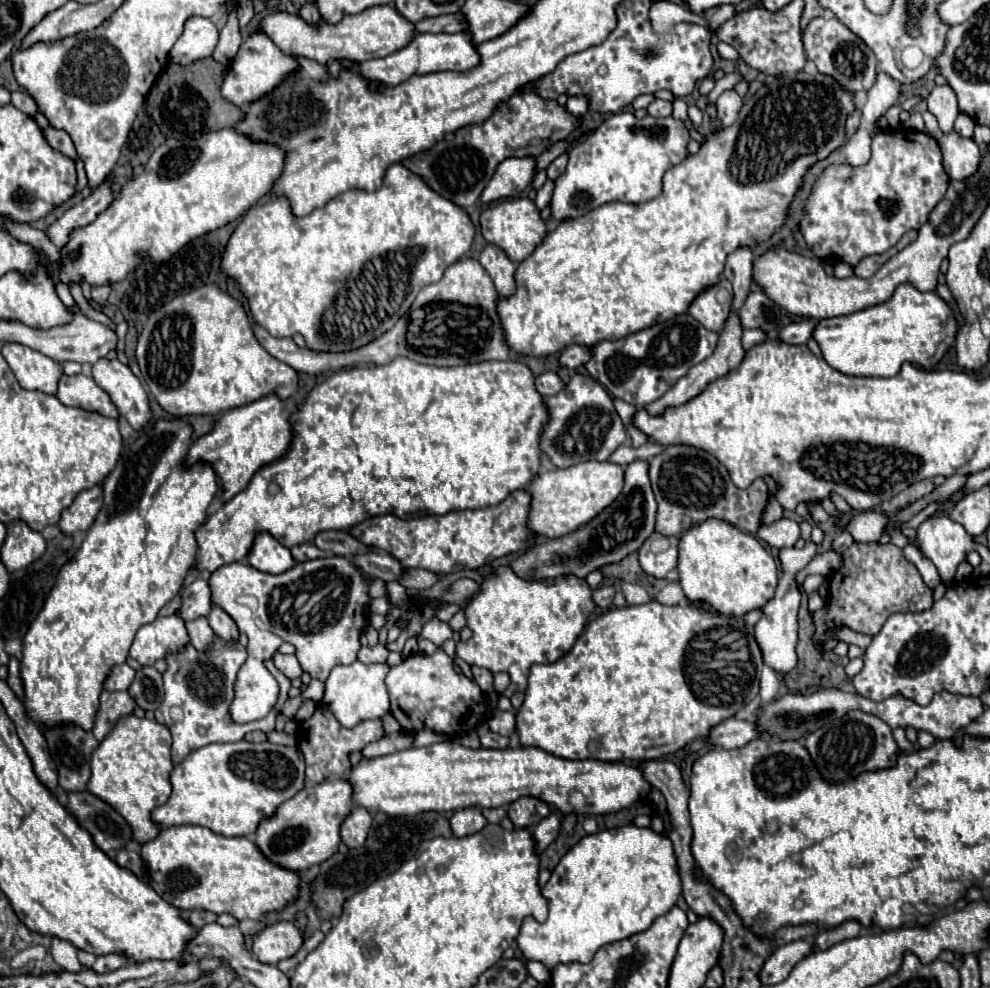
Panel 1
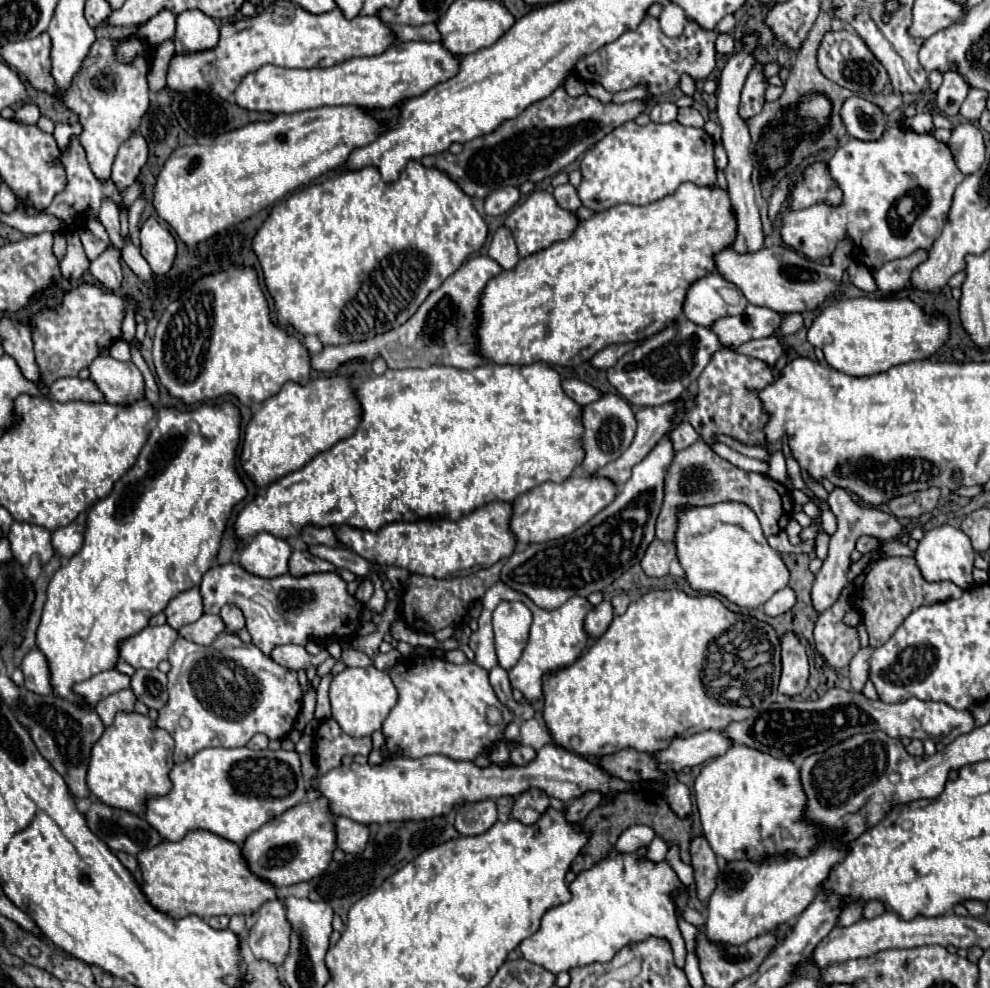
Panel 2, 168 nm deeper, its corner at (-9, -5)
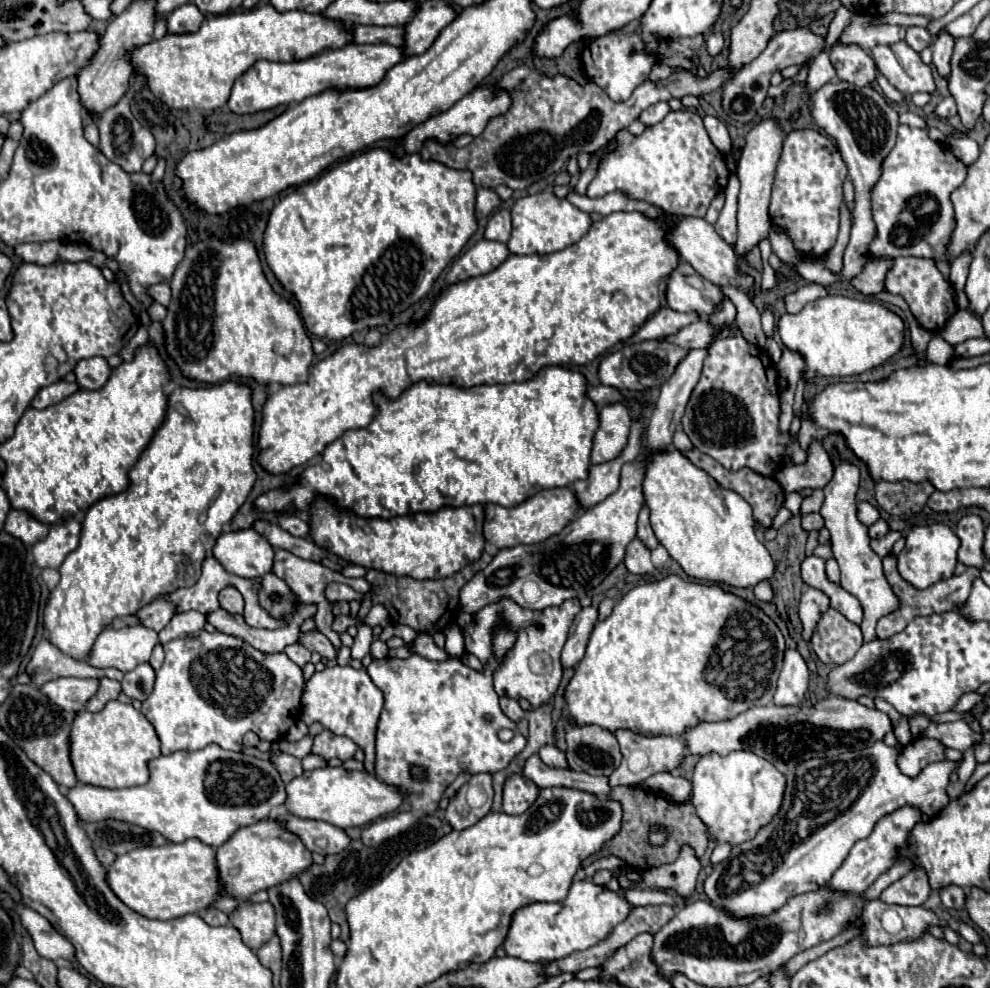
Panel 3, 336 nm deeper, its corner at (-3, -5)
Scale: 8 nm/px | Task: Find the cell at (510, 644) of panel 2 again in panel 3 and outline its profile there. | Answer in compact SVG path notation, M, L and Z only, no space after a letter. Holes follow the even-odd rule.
M500 621L494 629L492 657L484 663L482 671L470 669L456 659L438 663L420 655L412 655L404 661L396 657L384 657L374 659L368 665L366 671L370 679L382 689L386 699L376 731L374 775L390 785L398 785L404 793L408 793L412 811L382 817L366 825L362 831L362 841L366 845L376 847L386 839L404 833L422 815L434 813L444 789L450 785L450 781L456 779L460 771L466 769L470 773L496 773L524 749L526 739L520 735L508 743L498 739L500 729L508 727L514 731L516 723L502 713L492 681L494 671L500 669L508 651L516 645L516 639L516 629ZM486 713L494 717L492 723L484 721ZM412 767L422 767L424 773L414 777Z

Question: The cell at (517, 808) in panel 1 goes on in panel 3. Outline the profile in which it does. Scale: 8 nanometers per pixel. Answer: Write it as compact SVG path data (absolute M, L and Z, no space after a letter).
M514 775L504 785L504 811L508 815L524 813L538 797L538 787L522 775Z

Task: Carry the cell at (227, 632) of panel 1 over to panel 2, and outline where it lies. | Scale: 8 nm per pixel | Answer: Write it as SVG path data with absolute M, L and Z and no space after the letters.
M224 605L220 611L220 617L226 623L228 633L236 633L238 629L244 627L244 615L236 605Z

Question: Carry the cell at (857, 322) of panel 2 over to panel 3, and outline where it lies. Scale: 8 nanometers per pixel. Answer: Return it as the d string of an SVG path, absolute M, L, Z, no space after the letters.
M828 295L808 303L798 315L782 315L778 321L778 335L788 349L798 351L806 361L806 369L798 381L794 397L793 414L799 417L804 401L804 386L809 378L852 377L886 363L892 355L896 355L904 347L904 321L880 303L842 297L842 295Z

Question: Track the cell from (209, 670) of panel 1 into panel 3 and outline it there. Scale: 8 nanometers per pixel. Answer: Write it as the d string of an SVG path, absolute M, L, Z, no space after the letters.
M204 631L196 639L174 639L164 643L164 653L166 659L156 671L154 691L142 703L142 713L154 725L162 741L162 755L176 751L196 751L210 743L230 751L242 751L242 737L248 731L254 731L264 741L278 741L300 717L298 713L304 679L300 667L284 653L260 653L246 641L220 631Z

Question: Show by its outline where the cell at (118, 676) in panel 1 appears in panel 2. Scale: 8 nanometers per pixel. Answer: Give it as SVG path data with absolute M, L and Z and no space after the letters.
M110 669L110 671L98 673L86 681L76 683L72 689L76 695L82 697L84 703L88 701L88 705L96 705L100 699L108 697L110 693L116 693L116 691L128 689L128 687L130 687L130 677Z

